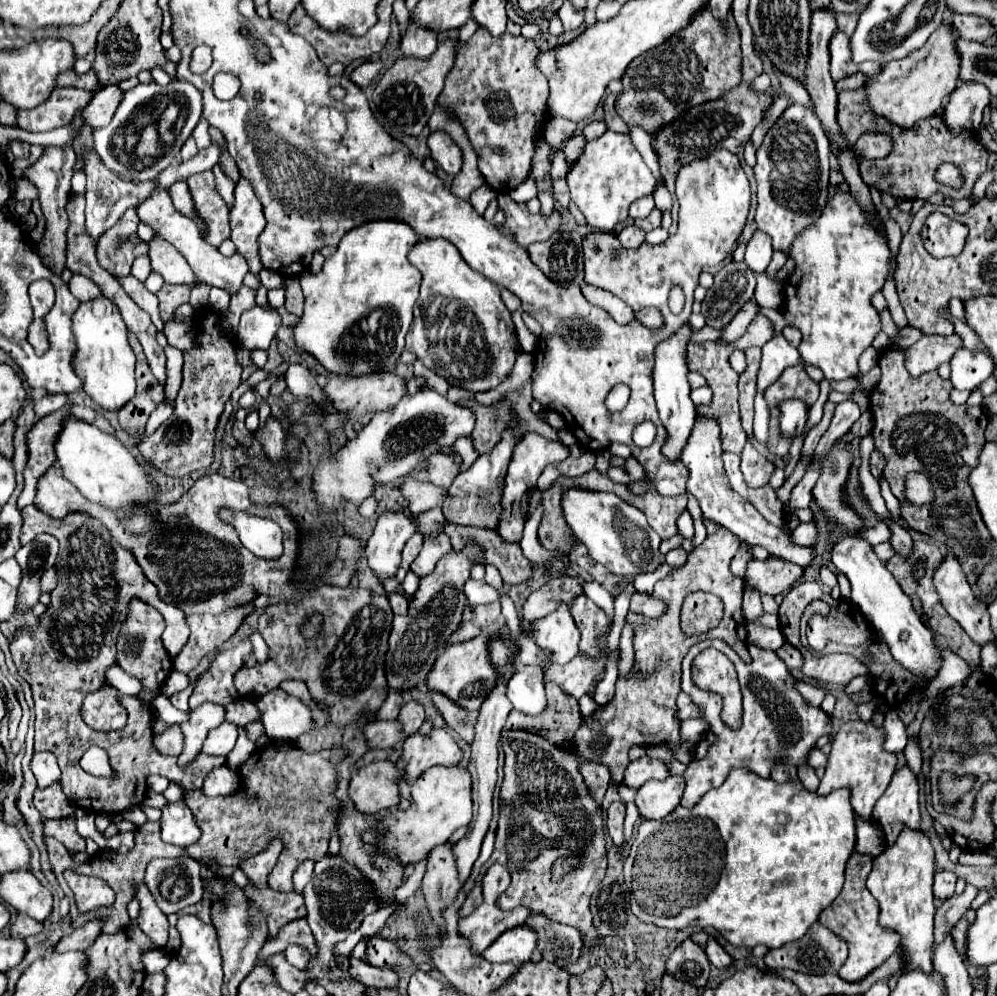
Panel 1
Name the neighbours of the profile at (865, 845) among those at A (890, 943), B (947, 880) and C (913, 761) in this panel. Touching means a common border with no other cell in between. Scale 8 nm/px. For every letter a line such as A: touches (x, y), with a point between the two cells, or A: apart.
A: touches (864, 853)
B: apart
C: apart

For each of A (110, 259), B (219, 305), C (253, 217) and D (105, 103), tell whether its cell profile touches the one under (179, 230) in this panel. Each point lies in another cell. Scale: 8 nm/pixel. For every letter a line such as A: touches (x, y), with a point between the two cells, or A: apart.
A: touches (136, 214)
B: touches (222, 289)
C: touches (244, 259)
D: apart

